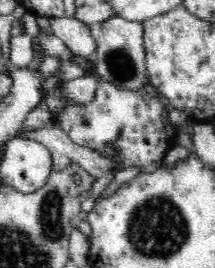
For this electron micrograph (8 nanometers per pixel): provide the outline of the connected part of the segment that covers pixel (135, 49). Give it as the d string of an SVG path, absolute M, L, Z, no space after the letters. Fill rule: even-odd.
M113 16L95 27L96 51L95 75L125 90L145 88L146 56L144 47L144 29L139 22L129 22Z

